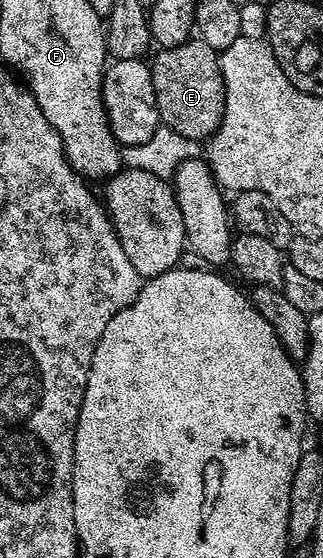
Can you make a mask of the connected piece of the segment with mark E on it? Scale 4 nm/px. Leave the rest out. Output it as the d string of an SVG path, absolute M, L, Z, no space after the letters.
M189 39L180 46L161 48L158 55L150 61L156 107L160 113L161 122L167 127L180 133L184 138L197 141L208 140L222 123L224 114L224 80L220 70L220 58L217 50L199 39Z

